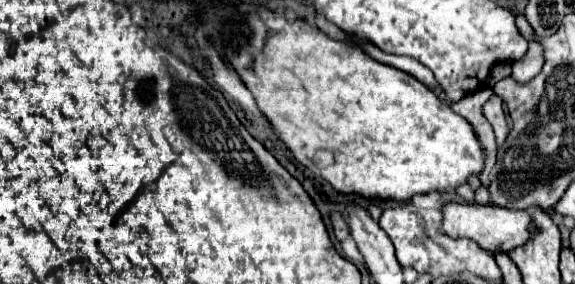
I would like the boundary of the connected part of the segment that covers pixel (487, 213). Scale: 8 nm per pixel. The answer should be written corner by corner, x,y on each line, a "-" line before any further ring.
446,204
442,232
452,238
476,240
484,250
494,254
496,250
508,252
516,246
524,246
532,236
532,216
526,210
508,210
498,206
476,206
476,204

